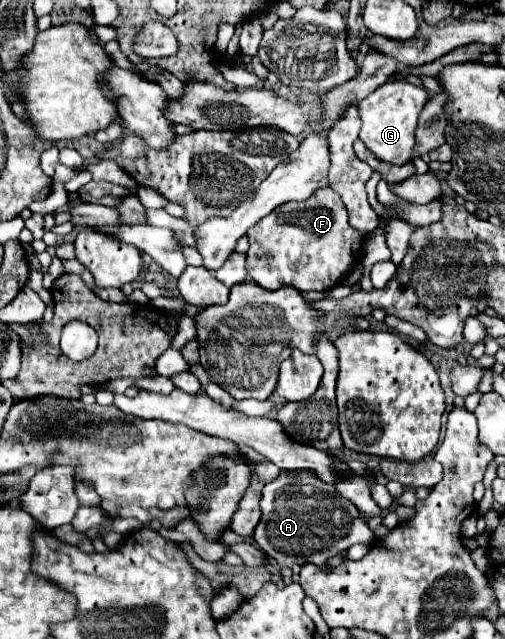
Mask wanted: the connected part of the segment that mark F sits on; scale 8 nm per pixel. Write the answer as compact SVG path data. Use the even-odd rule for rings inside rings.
M317 189L309 201L289 201L265 215L247 233L247 275L263 289L275 291L293 285L297 291L323 291L337 281L359 261L363 239L349 225L341 197L331 189Z

